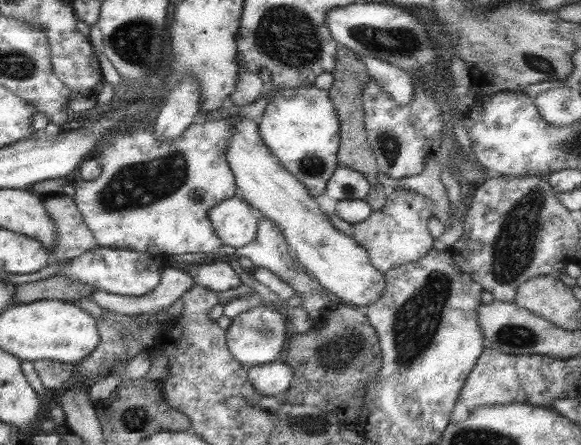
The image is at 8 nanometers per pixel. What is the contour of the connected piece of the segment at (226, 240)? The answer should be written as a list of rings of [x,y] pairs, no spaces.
[[[236,196],[218,202],[218,206],[208,212],[208,218],[222,244],[232,246],[234,250],[248,246],[248,242],[256,238],[258,214],[250,208],[250,204]]]

